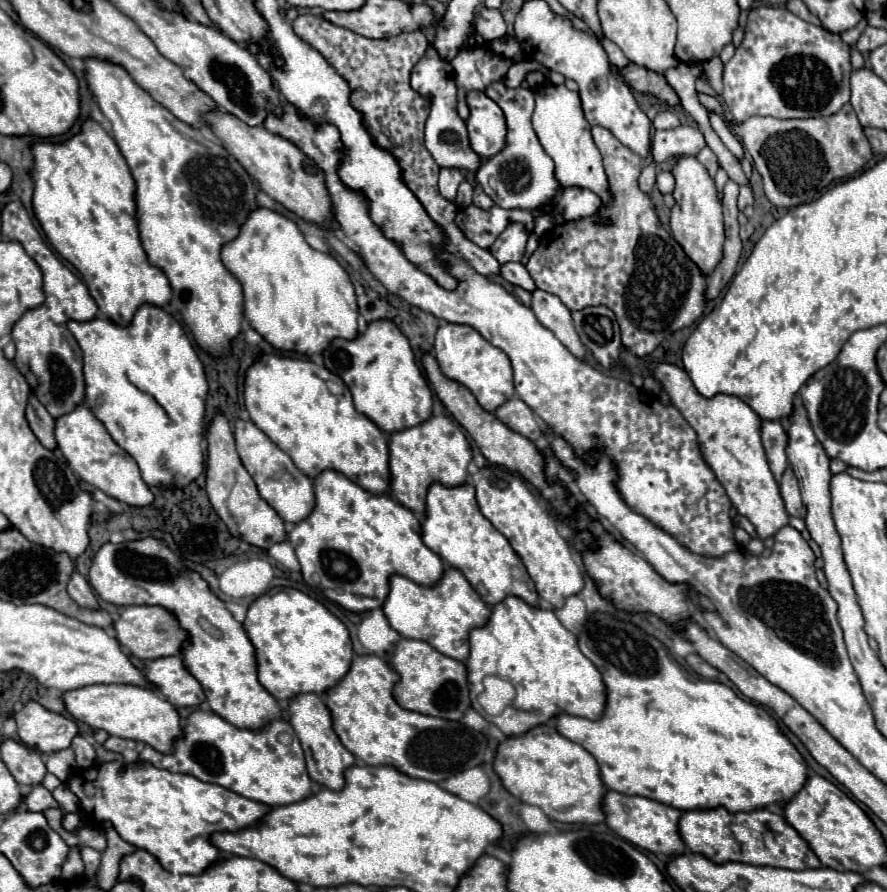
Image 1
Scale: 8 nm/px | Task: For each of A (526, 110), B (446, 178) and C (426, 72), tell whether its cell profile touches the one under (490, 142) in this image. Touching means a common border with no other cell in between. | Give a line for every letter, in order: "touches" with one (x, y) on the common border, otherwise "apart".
A: touches (505, 123)
B: apart
C: touches (471, 144)

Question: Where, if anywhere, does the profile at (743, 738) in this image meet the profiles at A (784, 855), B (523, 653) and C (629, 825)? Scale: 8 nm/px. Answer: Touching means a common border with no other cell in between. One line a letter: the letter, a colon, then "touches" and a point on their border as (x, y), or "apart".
A: touches (726, 808)
B: touches (601, 680)
C: touches (646, 797)

